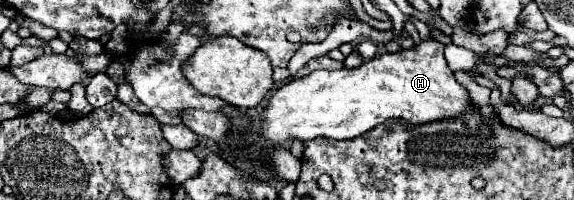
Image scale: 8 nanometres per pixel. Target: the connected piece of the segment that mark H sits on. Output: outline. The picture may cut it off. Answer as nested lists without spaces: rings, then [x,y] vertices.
[[[429,37],[411,49],[363,61],[355,69],[313,71],[303,79],[293,79],[269,97],[261,113],[261,139],[273,145],[285,145],[289,139],[309,141],[315,137],[343,141],[367,133],[389,117],[401,117],[411,125],[455,117],[471,107],[471,99],[447,67],[443,49],[445,45],[441,41]]]

